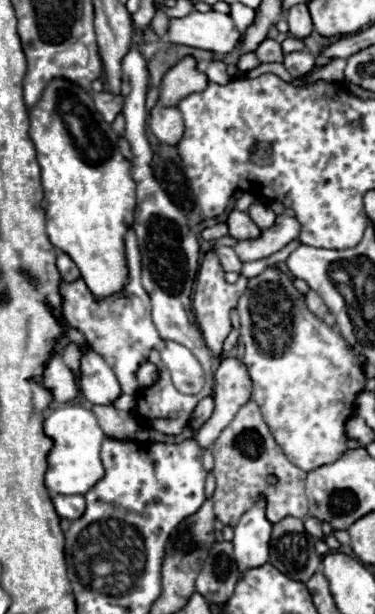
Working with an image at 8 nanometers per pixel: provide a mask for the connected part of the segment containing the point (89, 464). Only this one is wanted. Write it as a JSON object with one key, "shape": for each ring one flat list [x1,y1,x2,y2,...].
{"shape":[[62,405,54,409,44,419,44,435,52,439,52,449,48,451,48,469,44,483,50,493,62,495,84,495,90,487,94,487,104,473,100,461,100,445,104,441,104,433,98,425,98,419,92,409,84,405]]}

